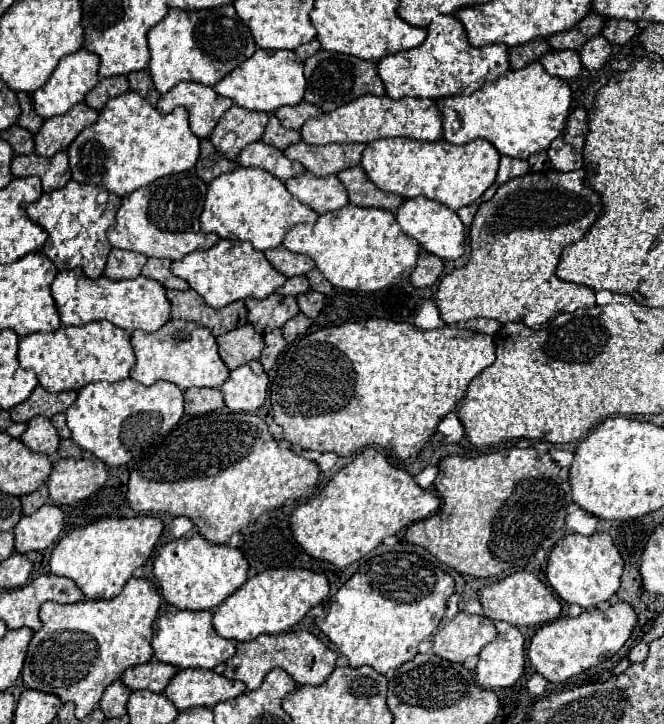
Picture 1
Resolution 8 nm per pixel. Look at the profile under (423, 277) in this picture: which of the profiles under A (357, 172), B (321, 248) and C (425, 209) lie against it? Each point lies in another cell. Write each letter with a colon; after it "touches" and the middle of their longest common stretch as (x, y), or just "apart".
A: apart
B: touches (416, 262)
C: touches (431, 252)

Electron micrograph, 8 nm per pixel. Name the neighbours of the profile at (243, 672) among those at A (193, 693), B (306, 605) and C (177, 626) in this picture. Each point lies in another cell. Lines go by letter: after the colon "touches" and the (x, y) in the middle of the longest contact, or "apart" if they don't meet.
A: touches (236, 679)
B: touches (267, 633)
C: touches (235, 652)

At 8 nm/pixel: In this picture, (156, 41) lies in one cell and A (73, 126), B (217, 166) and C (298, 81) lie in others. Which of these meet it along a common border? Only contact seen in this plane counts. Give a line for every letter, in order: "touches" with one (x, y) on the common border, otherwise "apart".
A: apart
B: apart
C: touches (236, 67)

